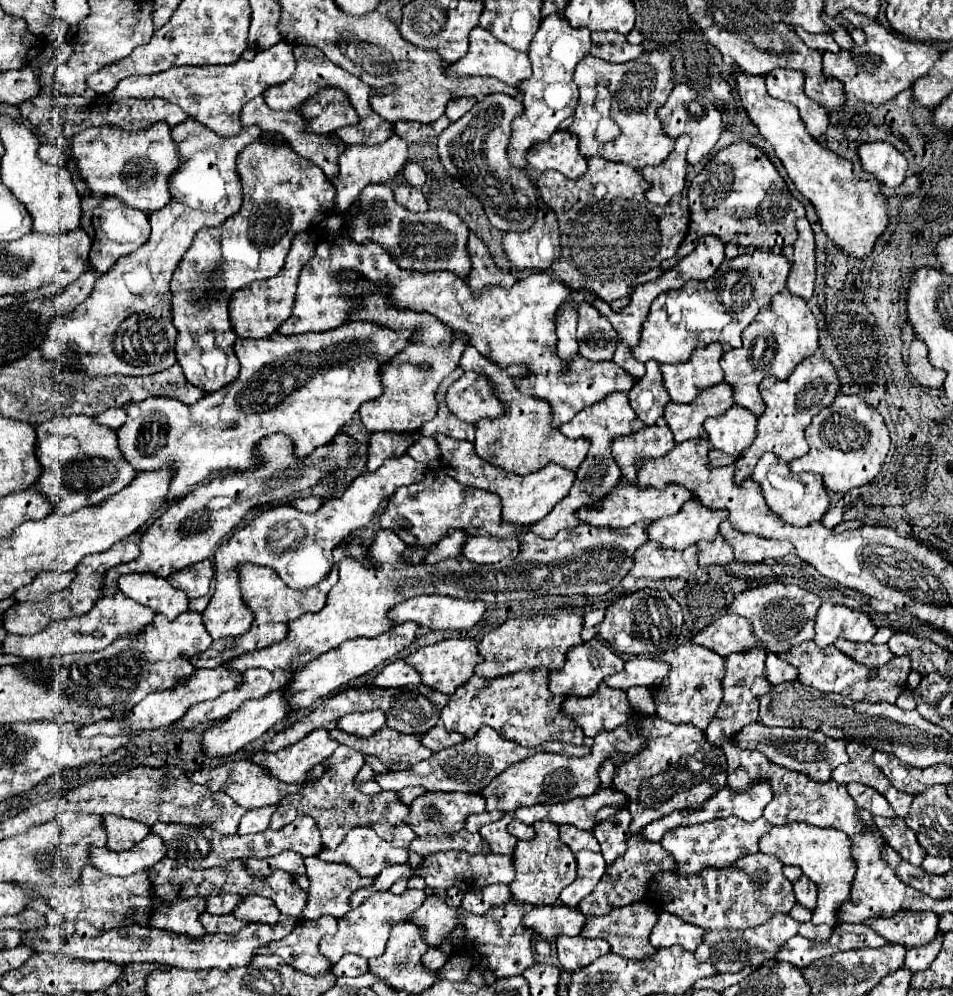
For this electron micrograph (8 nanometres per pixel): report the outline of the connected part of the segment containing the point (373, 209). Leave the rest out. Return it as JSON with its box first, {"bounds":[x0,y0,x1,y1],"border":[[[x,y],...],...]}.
{"bounds":[345,186,471,276],"border":[[[367,186],[363,194],[359,194],[361,202],[361,214],[355,220],[347,220],[345,226],[349,228],[349,236],[355,242],[363,240],[375,240],[379,242],[401,268],[413,270],[413,272],[433,272],[433,270],[449,270],[459,276],[467,276],[467,270],[471,270],[469,258],[467,258],[467,224],[453,212],[447,210],[427,210],[427,212],[411,212],[403,206],[399,206],[393,198],[393,192],[389,186]]]}

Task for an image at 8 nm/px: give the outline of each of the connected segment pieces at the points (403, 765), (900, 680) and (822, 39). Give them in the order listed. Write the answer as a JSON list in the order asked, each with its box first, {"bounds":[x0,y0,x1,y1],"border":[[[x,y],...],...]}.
[{"bounds":[329,726,433,770],"border":[[[383,726],[369,738],[349,736],[337,728],[333,728],[329,734],[339,744],[351,746],[365,756],[377,756],[389,770],[407,770],[407,766],[427,760],[433,754],[417,740],[417,736],[403,734],[387,726]]]},{"bounds":[783,640,911,702],"border":[[[813,640],[793,646],[783,654],[783,660],[793,664],[799,670],[799,682],[811,686],[819,692],[837,692],[849,696],[849,700],[865,700],[865,702],[895,702],[897,696],[907,688],[907,676],[911,672],[911,660],[907,656],[893,656],[887,666],[867,668],[851,658],[847,658],[833,644],[827,648],[817,646]]]},{"bounds":[795,30,839,52],"border":[[[795,30],[799,34],[799,38],[815,50],[827,50],[827,52],[839,52],[837,42],[833,40],[831,34],[807,34],[805,30]]]}]

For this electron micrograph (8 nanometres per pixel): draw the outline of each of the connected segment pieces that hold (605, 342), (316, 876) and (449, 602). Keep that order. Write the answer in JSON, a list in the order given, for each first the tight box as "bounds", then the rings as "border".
[{"bounds":[577,302,615,362],"border":[[[579,302],[577,314],[579,314],[579,328],[577,328],[579,354],[593,362],[611,360],[615,352],[615,332],[609,326],[607,318],[603,318],[587,302]]]},{"bounds":[302,856,375,920],"border":[[[317,856],[313,858],[305,858],[305,866],[307,866],[307,878],[311,882],[309,888],[309,896],[307,896],[307,904],[302,911],[302,919],[315,920],[322,915],[331,915],[335,918],[341,918],[343,914],[347,914],[351,910],[349,900],[353,896],[353,892],[357,892],[359,888],[367,888],[375,882],[375,878],[363,878],[359,876],[351,866],[347,864],[337,864],[337,862],[323,862]]]},{"bounds":[391,596,485,630],"border":[[[415,596],[391,610],[393,622],[415,622],[429,630],[471,630],[483,616],[485,604],[481,600],[459,600],[449,596]]]}]

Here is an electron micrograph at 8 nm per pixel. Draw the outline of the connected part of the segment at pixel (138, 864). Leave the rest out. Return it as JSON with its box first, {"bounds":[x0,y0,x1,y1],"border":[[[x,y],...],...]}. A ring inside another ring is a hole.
{"bounds":[91,832,167,876],"border":[[[149,832],[141,842],[137,842],[131,850],[113,852],[107,848],[91,850],[91,864],[103,874],[111,876],[131,876],[135,872],[151,868],[167,854],[163,838]]]}

